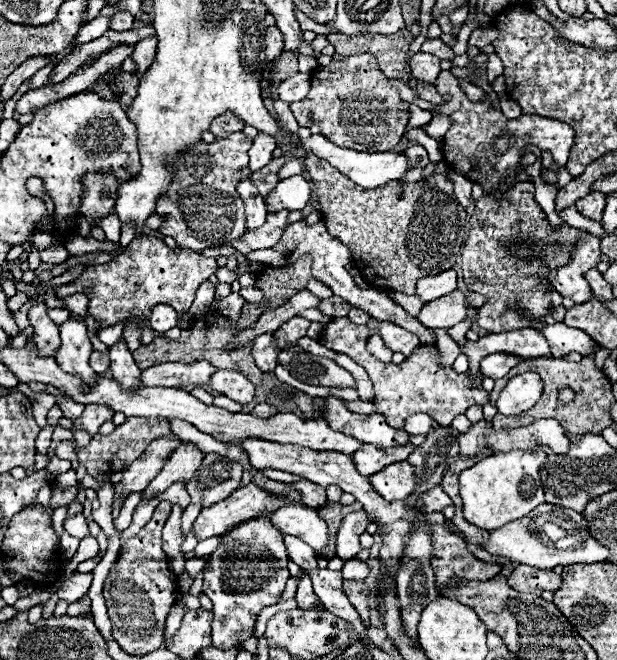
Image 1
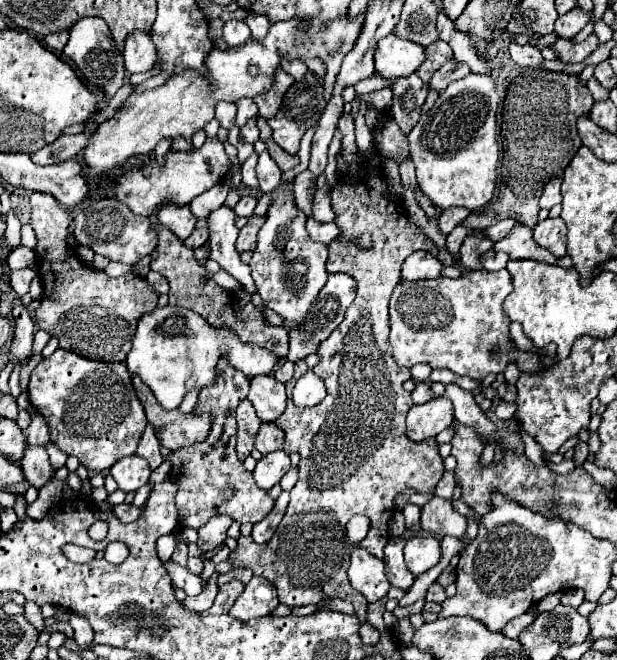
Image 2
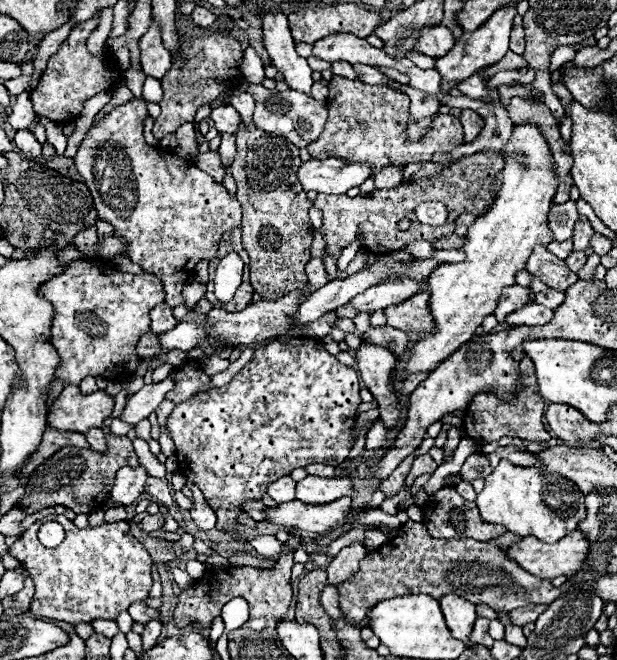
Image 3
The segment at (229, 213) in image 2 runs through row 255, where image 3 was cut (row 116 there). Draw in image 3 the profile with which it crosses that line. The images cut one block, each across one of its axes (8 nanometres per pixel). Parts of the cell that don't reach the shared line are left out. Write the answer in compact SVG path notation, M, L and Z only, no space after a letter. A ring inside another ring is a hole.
M228 104L228 106L218 106L218 108L214 108L212 114L210 114L210 118L212 118L212 122L214 122L214 128L216 128L220 134L224 134L224 132L234 134L236 128L238 128L238 122L240 122L240 114L238 114L230 104Z

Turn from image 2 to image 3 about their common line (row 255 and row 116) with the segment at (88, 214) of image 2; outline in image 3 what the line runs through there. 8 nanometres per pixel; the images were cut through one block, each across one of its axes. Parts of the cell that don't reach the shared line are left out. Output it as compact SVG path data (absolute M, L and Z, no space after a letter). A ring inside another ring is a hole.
M132 98L130 102L112 108L102 116L100 122L92 124L88 134L84 136L78 152L74 156L76 170L84 176L86 186L92 192L98 218L110 222L122 238L128 242L126 256L140 264L144 272L154 274L162 280L166 292L166 304L178 306L184 302L182 286L194 274L194 266L200 260L212 260L218 256L220 236L228 228L238 228L242 222L240 202L236 196L228 194L228 190L214 182L212 176L196 168L192 162L180 160L174 154L160 152L144 142L144 120L148 116L148 102L142 98Z

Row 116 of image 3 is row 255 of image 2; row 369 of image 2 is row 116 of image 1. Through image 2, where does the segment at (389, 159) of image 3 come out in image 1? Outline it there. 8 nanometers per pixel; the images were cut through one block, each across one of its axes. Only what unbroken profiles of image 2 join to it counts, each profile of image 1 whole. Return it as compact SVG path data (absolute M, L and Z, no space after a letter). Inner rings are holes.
M360 54L360 56L344 57L340 62L332 62L324 68L316 68L312 72L312 88L300 104L292 104L290 110L294 112L300 126L310 126L312 120L308 118L308 112L314 116L314 122L320 124L322 134L328 136L334 144L342 148L356 148L360 152L386 152L394 148L400 138L406 132L408 124L408 104L400 98L398 90L388 82L388 78L380 72L376 58L372 54Z

